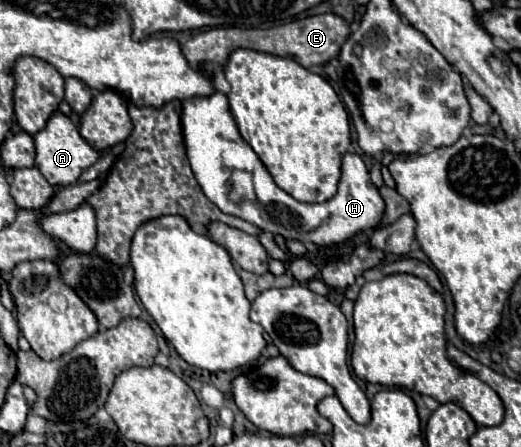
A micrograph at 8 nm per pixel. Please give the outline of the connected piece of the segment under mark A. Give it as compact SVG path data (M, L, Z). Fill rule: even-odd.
M55 113L49 123L45 125L43 131L35 135L35 147L37 147L37 169L43 173L43 177L53 185L53 187L67 187L75 185L85 169L89 169L97 159L99 151L91 149L87 141L83 141L79 129L69 121L69 117Z

